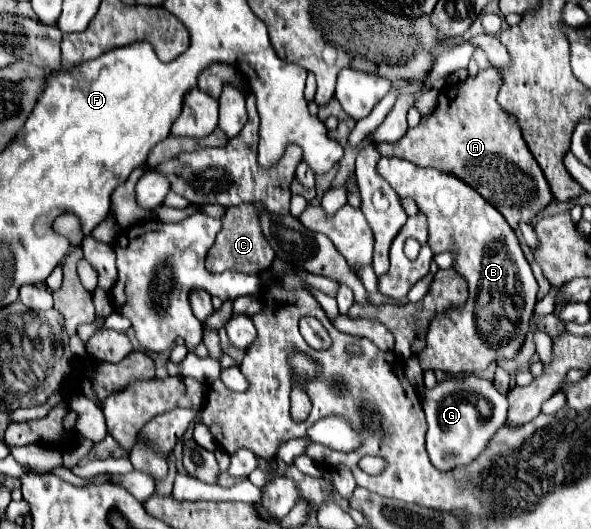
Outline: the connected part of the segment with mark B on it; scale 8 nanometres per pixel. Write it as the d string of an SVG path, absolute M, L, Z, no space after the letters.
M381 157L377 173L397 191L399 197L411 197L429 221L429 247L433 253L455 251L455 271L469 283L469 301L463 307L449 309L431 321L427 347L419 353L423 369L441 369L453 375L481 373L499 357L513 357L529 329L537 301L537 281L525 259L515 231L505 217L473 187L445 171L417 167L405 159Z

